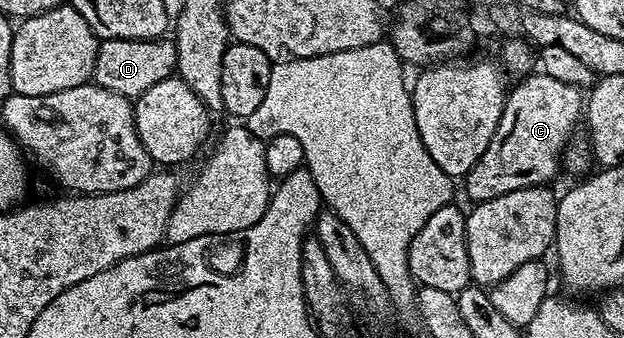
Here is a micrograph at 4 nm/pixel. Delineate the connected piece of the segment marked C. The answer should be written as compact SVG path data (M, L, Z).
M543 73L525 75L517 82L516 88L507 92L504 100L504 112L498 121L498 129L494 129L494 137L490 137L490 145L486 145L486 153L478 157L468 174L463 176L464 191L472 198L473 204L490 201L494 197L502 197L502 193L514 193L514 189L527 187L543 187L551 184L552 178L562 167L562 152L573 138L572 130L576 122L581 122L582 112L586 107L586 99L581 88L568 85L566 81L557 81L554 77Z

